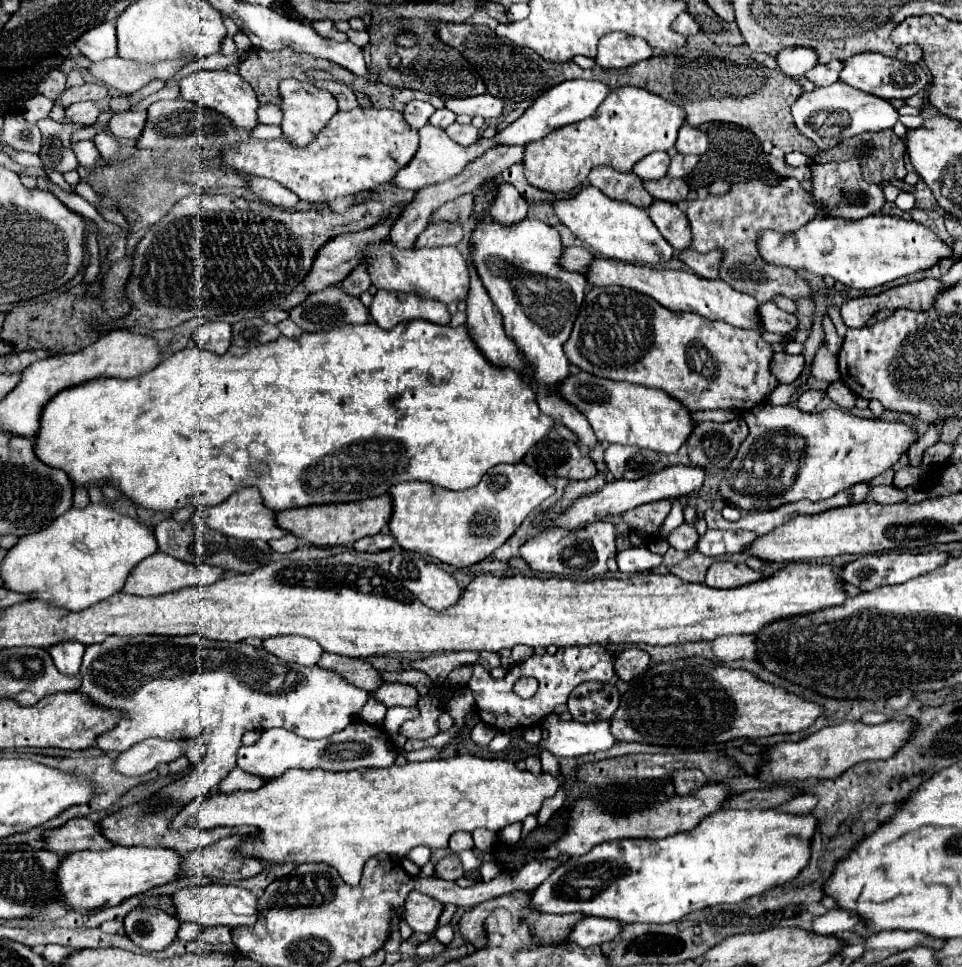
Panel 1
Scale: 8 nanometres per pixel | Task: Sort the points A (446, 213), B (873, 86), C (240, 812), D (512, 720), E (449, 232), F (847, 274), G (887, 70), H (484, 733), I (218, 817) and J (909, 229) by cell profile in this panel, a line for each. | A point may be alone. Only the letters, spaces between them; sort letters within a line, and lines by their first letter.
A
B G
C I
D
E
F J
H

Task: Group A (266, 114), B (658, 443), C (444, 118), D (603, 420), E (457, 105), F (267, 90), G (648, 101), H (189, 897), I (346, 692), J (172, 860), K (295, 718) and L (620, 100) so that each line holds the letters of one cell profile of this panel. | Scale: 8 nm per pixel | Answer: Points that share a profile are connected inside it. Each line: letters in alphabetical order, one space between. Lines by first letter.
A
B D
C
E
F
G L
H
I K
J

